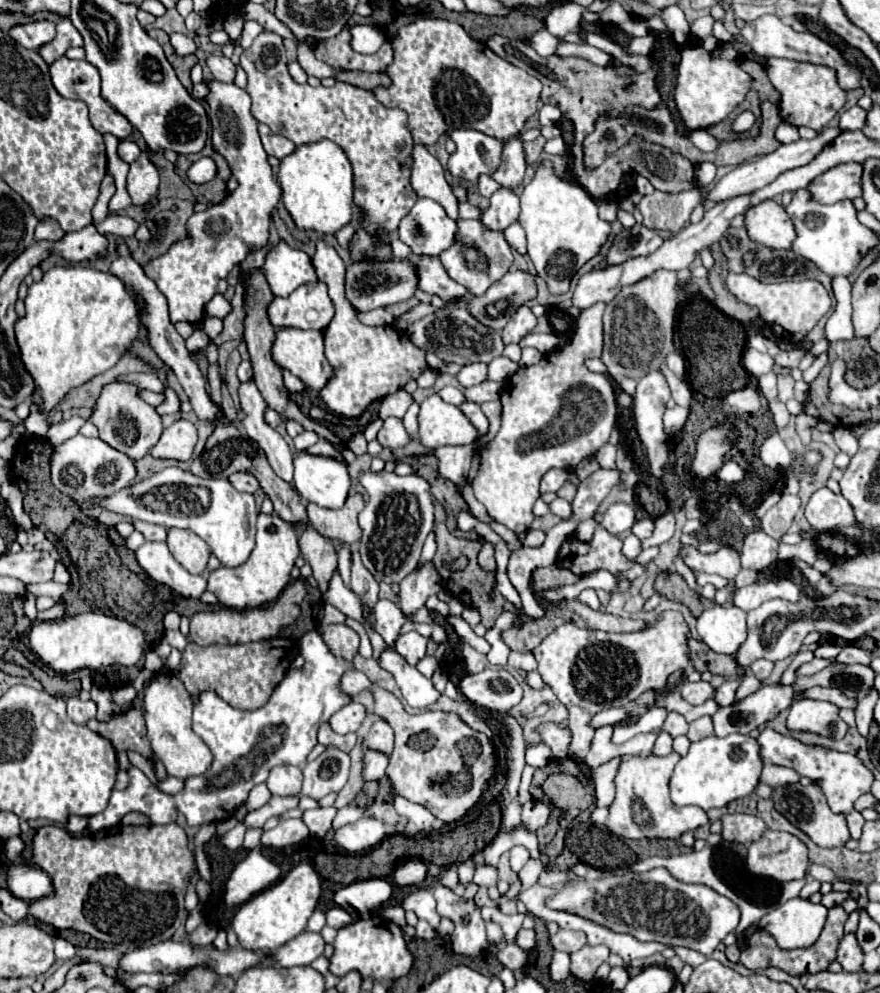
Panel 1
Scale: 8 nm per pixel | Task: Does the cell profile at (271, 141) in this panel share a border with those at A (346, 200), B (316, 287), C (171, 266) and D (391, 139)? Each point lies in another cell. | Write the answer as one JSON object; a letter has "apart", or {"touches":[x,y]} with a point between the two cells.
{"A":{"touches":[288,154]},"B":"apart","C":{"touches":[260,140]},"D":{"touches":[276,133]}}

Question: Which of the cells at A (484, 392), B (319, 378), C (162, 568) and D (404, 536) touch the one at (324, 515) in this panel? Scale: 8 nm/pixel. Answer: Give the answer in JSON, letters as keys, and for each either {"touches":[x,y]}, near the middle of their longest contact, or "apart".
{"A":"apart","B":"apart","C":"apart","D":{"touches":[359,524]}}

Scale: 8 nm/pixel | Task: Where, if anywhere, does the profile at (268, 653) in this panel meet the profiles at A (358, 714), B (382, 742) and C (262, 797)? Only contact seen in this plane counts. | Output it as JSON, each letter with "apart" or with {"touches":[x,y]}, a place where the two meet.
{"A":"apart","B":"apart","C":"apart"}

